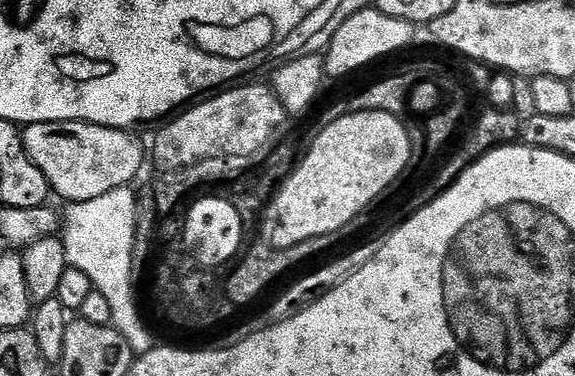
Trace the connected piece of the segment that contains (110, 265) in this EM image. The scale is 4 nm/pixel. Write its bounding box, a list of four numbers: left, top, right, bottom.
[62,185,154,354]

